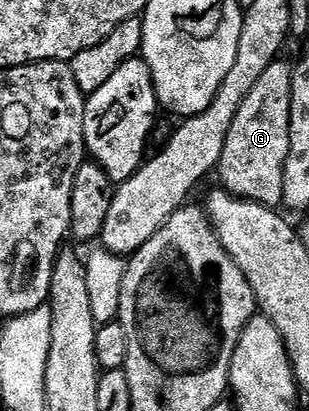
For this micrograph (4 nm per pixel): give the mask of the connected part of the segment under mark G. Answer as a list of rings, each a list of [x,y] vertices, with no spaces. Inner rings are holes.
[[[280,58],[261,74],[257,86],[249,90],[249,98],[241,102],[233,126],[229,126],[229,138],[225,138],[225,150],[221,150],[217,177],[224,189],[240,200],[263,204],[278,209],[283,203],[285,190],[285,162],[289,158],[289,114],[293,98],[292,65]]]

